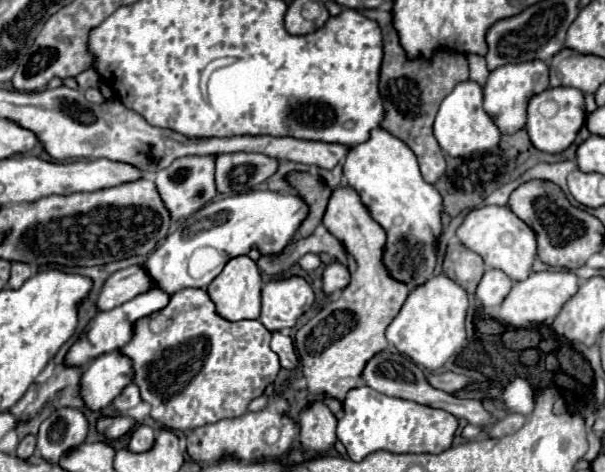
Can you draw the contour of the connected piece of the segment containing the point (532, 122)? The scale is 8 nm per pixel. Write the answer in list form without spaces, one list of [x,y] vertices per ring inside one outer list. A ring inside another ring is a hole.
[[[549,88],[537,96],[531,98],[529,102],[529,110],[527,110],[527,132],[529,132],[529,138],[531,138],[531,144],[541,150],[541,152],[547,152],[547,154],[561,154],[565,152],[573,140],[577,138],[577,132],[581,130],[581,126],[585,124],[585,104],[583,104],[583,94],[575,88]],[[545,104],[555,104],[555,112],[553,114],[547,114],[545,112]]]

